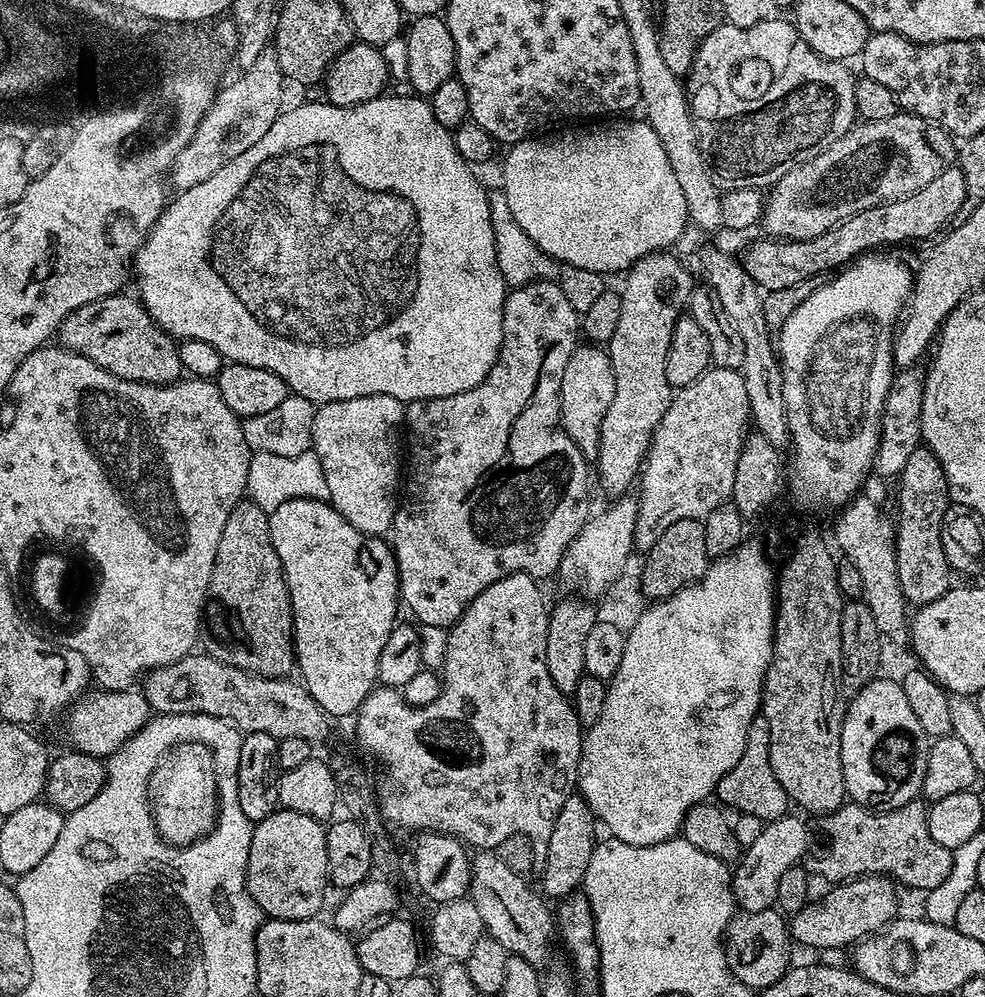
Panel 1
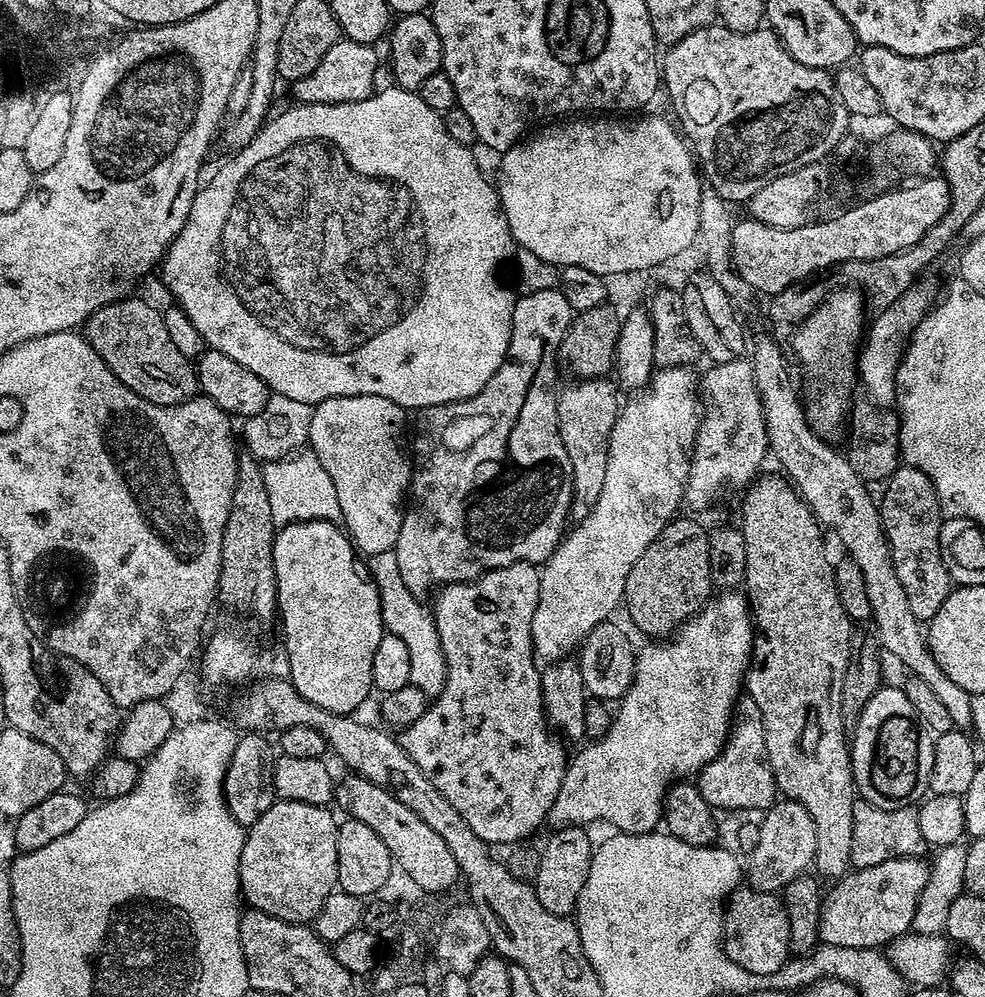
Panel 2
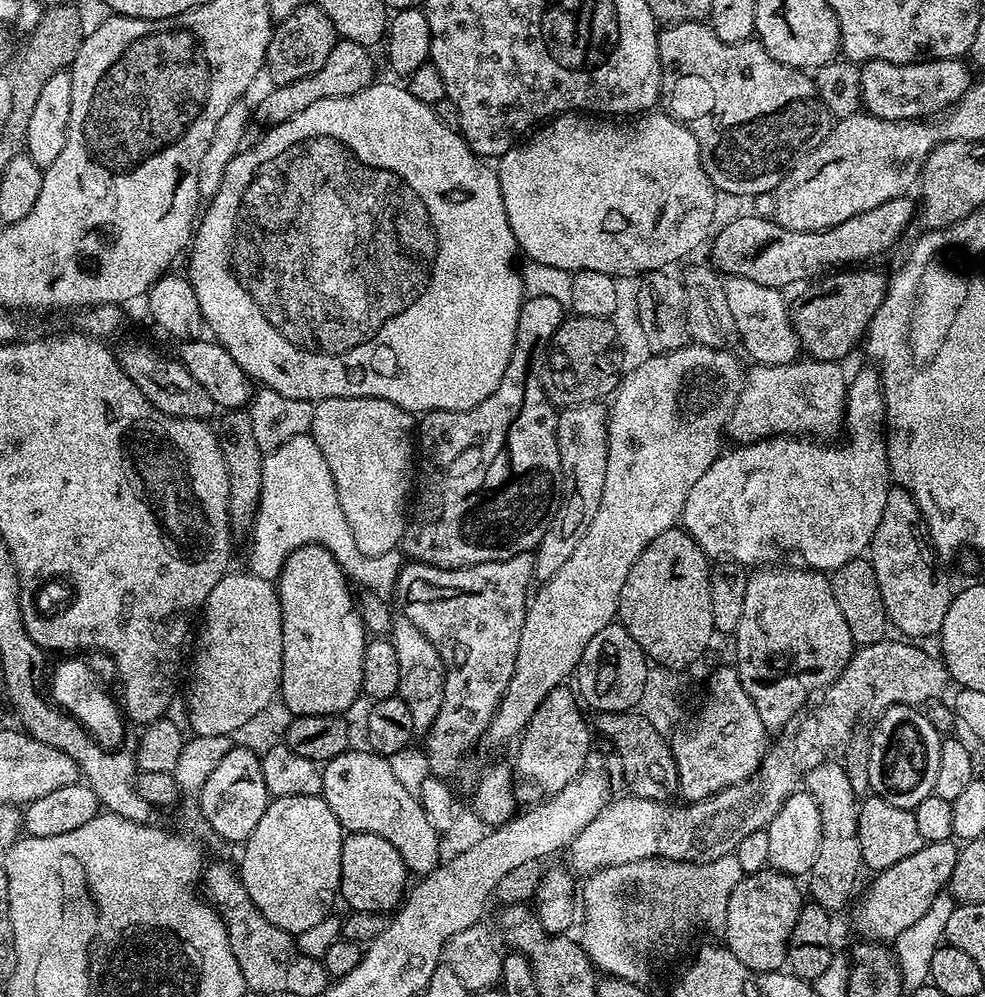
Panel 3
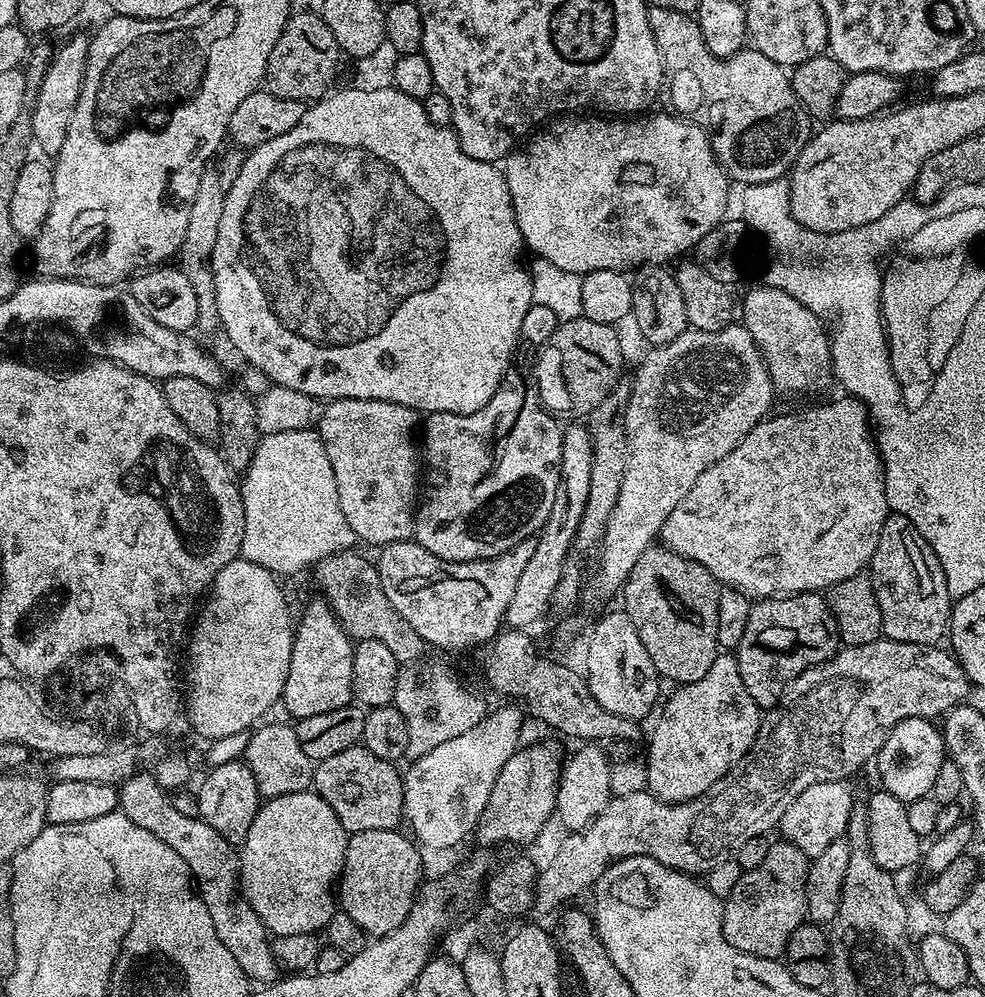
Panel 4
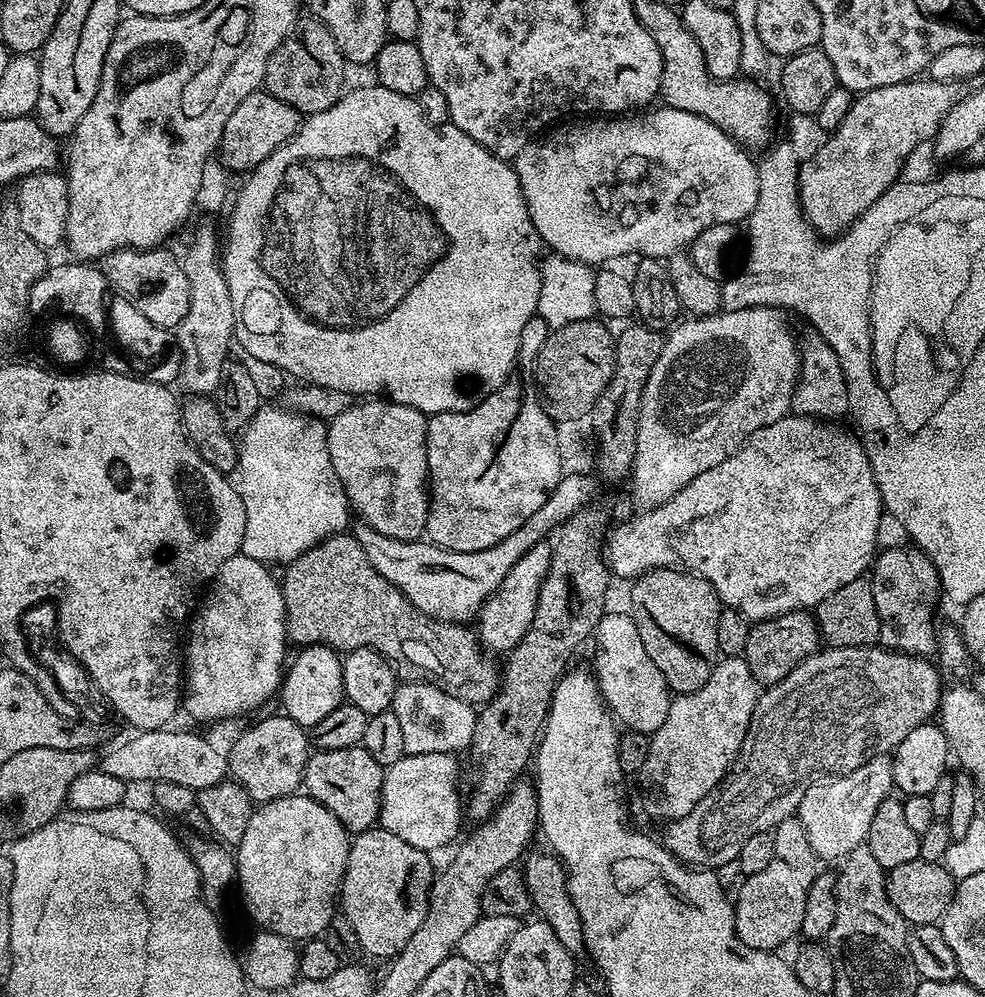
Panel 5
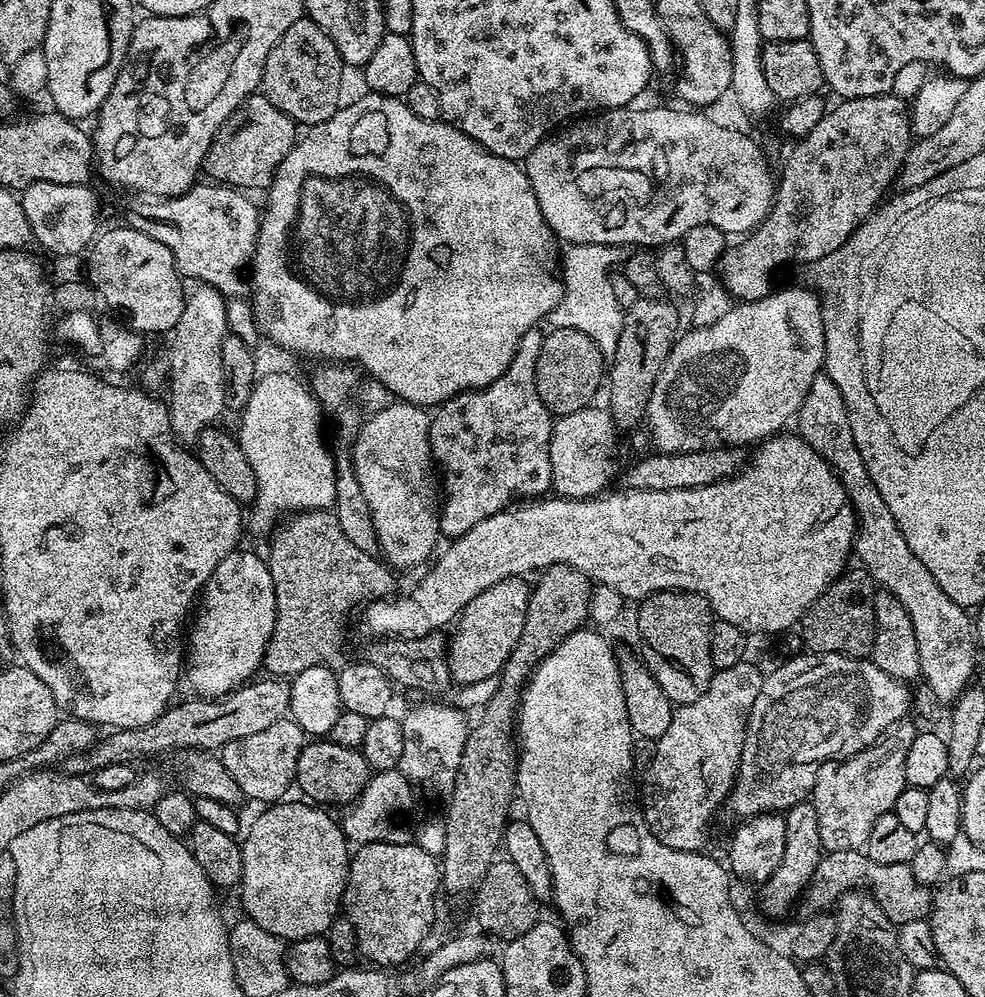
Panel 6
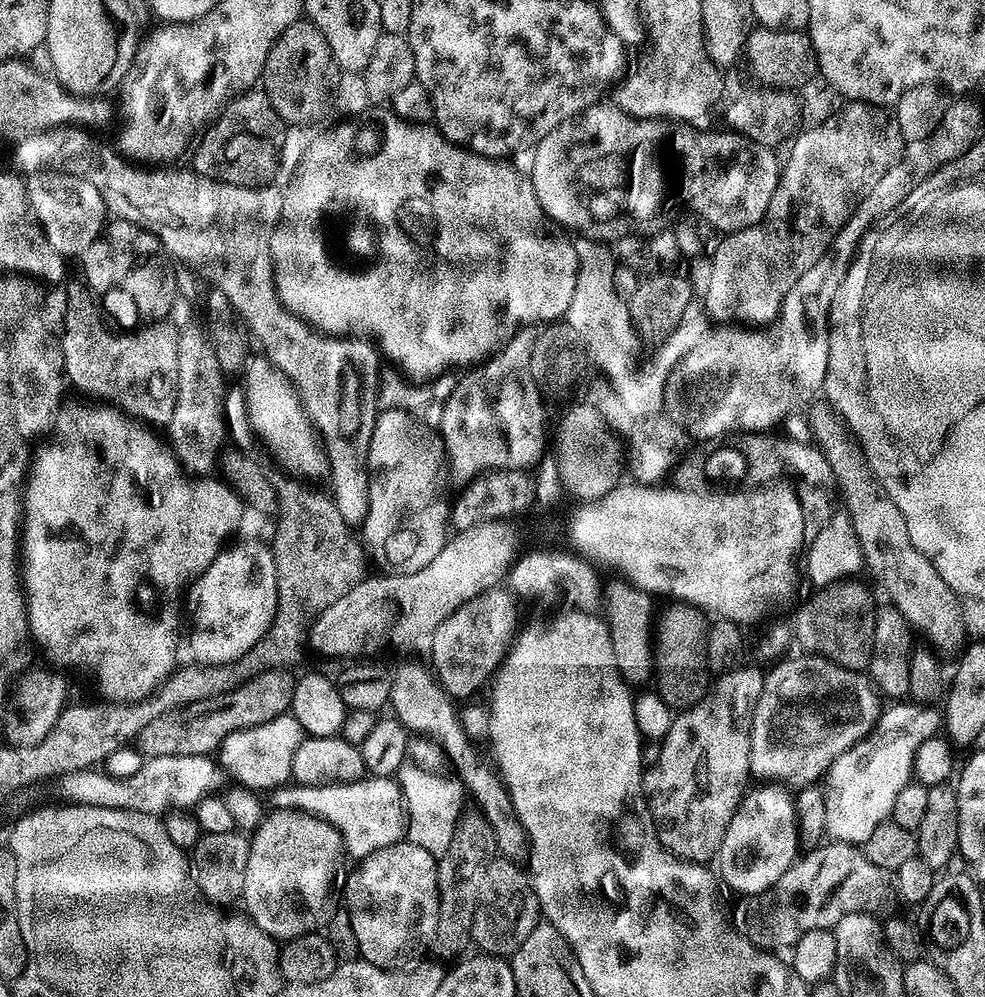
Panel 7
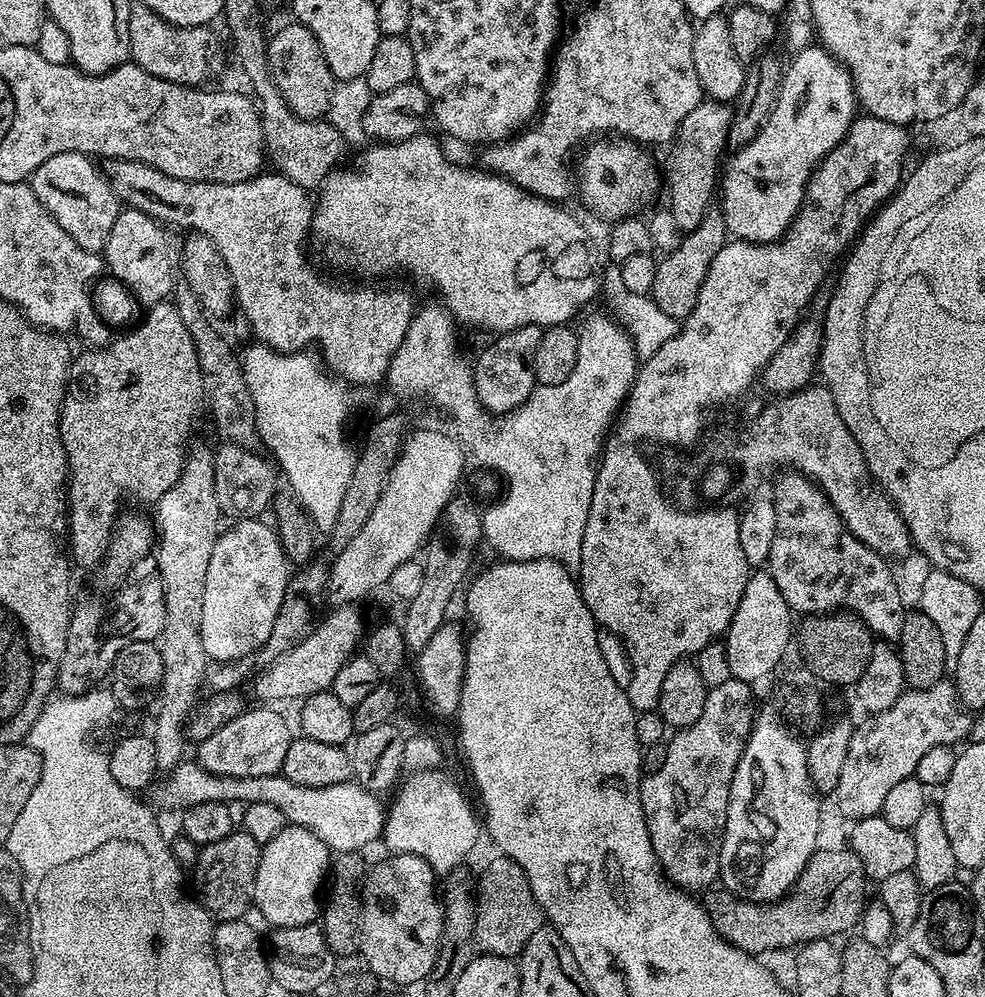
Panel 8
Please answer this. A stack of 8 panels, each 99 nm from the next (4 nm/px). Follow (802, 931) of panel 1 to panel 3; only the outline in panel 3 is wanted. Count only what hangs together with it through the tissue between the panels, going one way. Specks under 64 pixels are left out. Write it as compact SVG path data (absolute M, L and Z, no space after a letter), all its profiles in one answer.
M943 840L933 844L926 842L921 848L914 850L910 858L902 858L902 862L894 862L894 866L884 868L883 871L877 873L872 878L874 879L872 887L861 896L852 916L855 928L863 935L861 937L870 942L892 942L907 927L914 926L915 922L926 914L933 898L947 887L950 875L954 874L957 851L957 845L952 840Z

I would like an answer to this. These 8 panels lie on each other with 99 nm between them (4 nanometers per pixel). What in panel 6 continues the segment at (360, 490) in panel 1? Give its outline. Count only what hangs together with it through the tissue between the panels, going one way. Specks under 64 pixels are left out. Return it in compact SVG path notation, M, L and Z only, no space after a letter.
M394 402L386 406L386 410L371 413L361 423L360 433L353 440L350 449L352 469L356 471L358 486L362 486L366 506L372 515L379 551L381 553L384 551L383 559L396 570L418 567L428 555L431 557L437 551L436 539L441 539L442 536L440 530L442 504L438 499L438 476L434 471L430 446L430 416L424 412L427 411L419 404Z

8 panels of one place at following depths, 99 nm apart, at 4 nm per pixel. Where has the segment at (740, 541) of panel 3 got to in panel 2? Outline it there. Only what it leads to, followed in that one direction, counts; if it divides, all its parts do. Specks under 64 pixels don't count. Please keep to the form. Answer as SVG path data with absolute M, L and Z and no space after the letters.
M921 278L911 284L890 307L877 311L876 321L871 321L866 332L866 347L858 356L858 376L862 381L862 388L868 391L867 399L875 407L884 410L896 404L896 375L899 372L900 361L909 346L913 332L938 300L938 288Z

